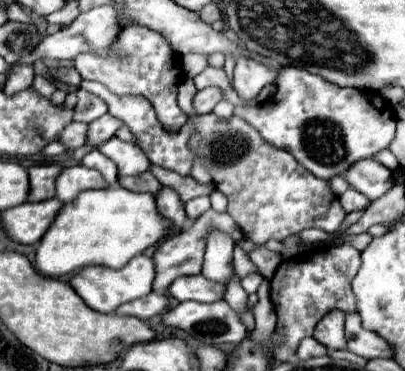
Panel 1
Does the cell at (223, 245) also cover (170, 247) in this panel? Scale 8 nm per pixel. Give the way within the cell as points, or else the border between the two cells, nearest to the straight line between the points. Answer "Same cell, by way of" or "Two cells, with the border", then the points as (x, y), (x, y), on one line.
Two cells, with the border (201, 273), (204, 255), (206, 252), (208, 235), (211, 234), (212, 231), (223, 231), (224, 233), (227, 233), (229, 235)

